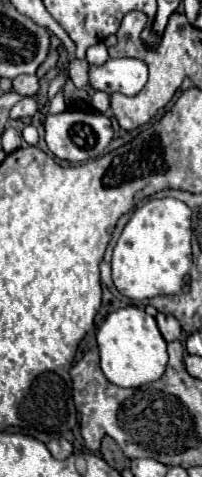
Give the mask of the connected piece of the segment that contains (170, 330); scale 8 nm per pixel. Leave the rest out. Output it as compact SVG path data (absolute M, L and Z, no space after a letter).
M157 313L157 325L159 325L159 331L163 335L163 339L169 343L169 341L175 341L181 337L181 325L179 321L173 317L173 315L165 315L165 313Z

